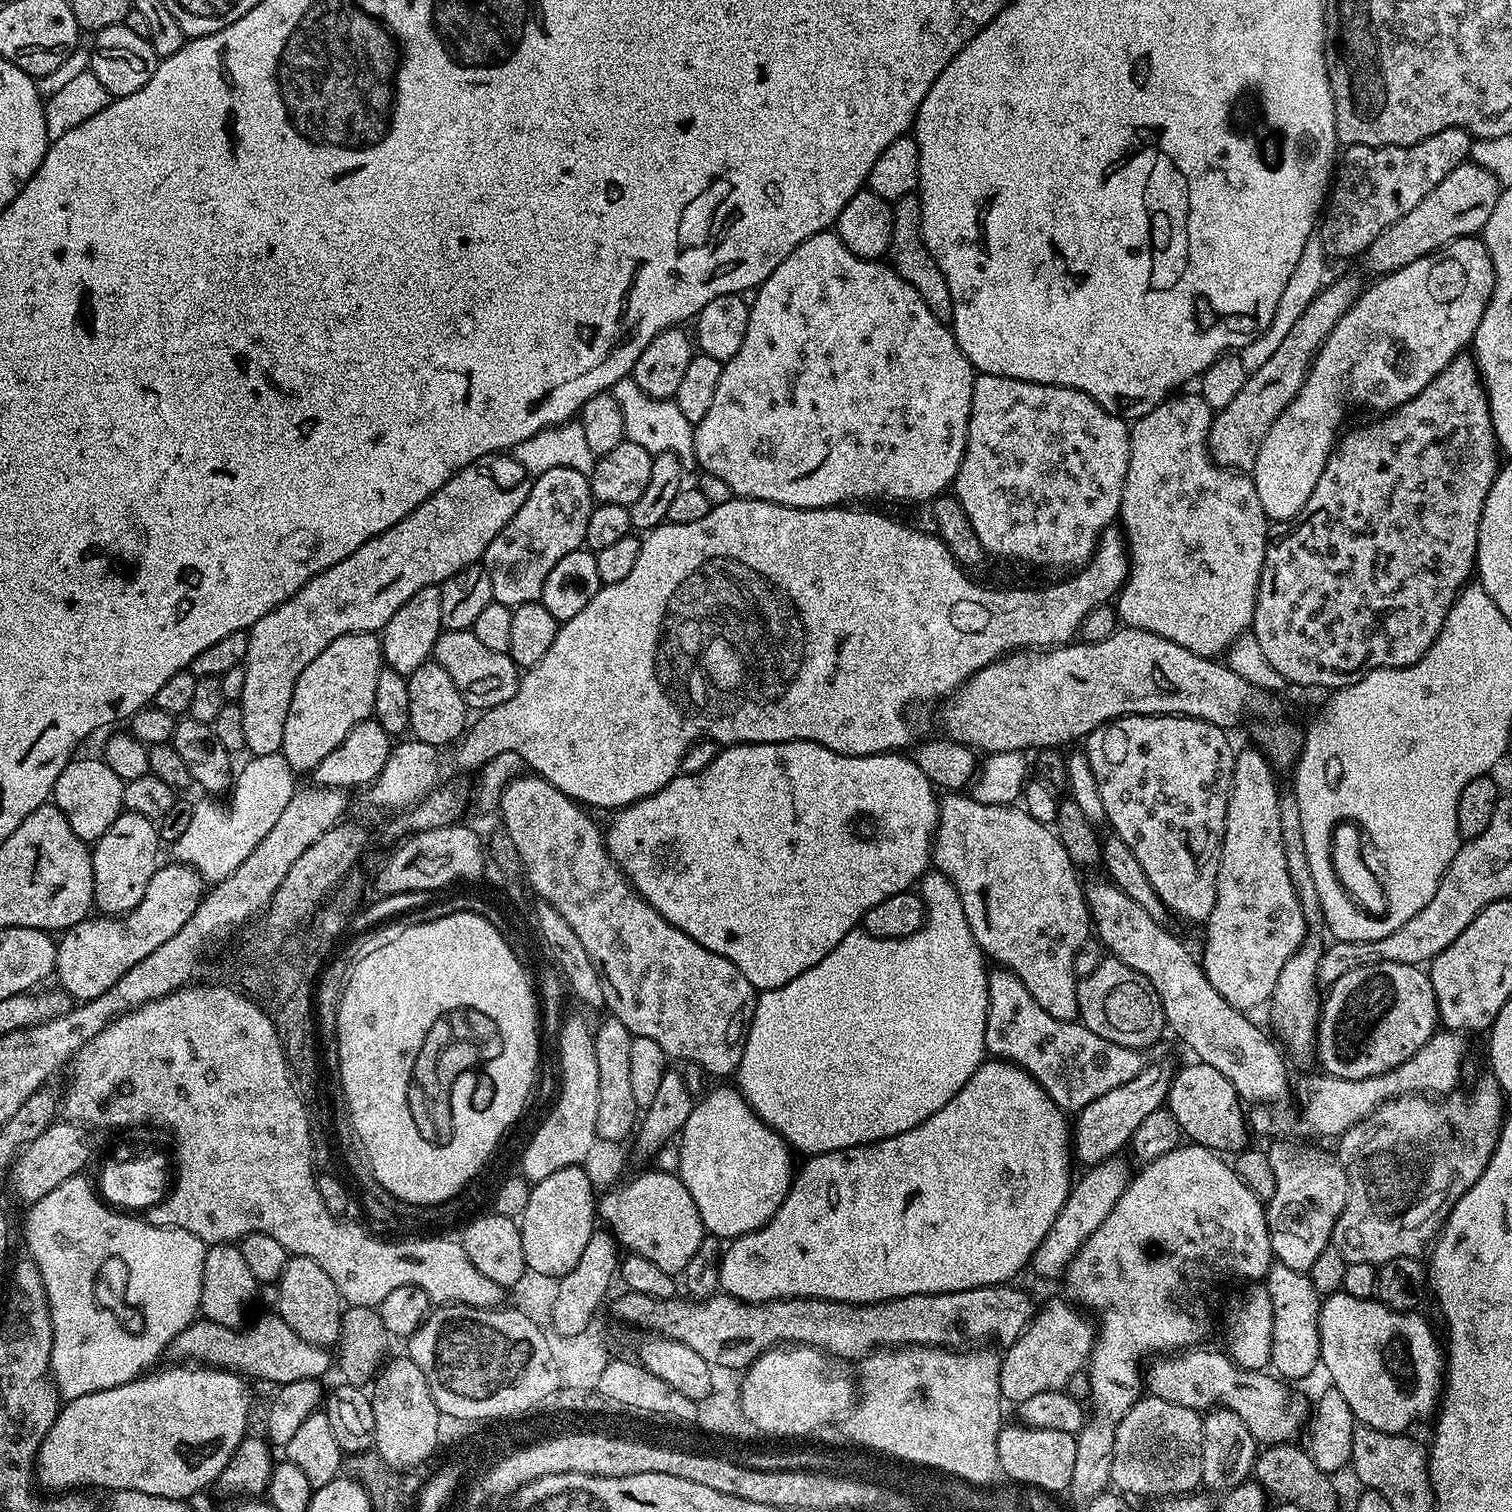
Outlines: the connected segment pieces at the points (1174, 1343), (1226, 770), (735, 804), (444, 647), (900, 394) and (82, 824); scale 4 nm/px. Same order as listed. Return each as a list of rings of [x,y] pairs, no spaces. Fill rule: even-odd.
[[[1191,1142],[1181,1143],[1179,1148],[1170,1150],[1170,1154],[1162,1154],[1162,1158],[1149,1161],[1143,1165],[1140,1173],[1133,1175],[1125,1188],[1125,1192],[1118,1200],[1102,1226],[1094,1231],[1090,1238],[1086,1239],[1084,1245],[1077,1250],[1076,1256],[1069,1262],[1062,1275],[1062,1282],[1067,1299],[1073,1305],[1087,1310],[1089,1313],[1096,1312],[1095,1319],[1098,1321],[1098,1331],[1094,1336],[1092,1355],[1088,1358],[1086,1371],[1090,1382],[1090,1415],[1084,1421],[1081,1432],[1075,1433],[1076,1449],[1074,1450],[1074,1478],[1072,1479],[1071,1495],[1077,1496],[1081,1502],[1087,1502],[1100,1495],[1111,1485],[1110,1466],[1114,1463],[1114,1434],[1118,1422],[1134,1406],[1142,1395],[1142,1365],[1149,1358],[1157,1354],[1176,1354],[1181,1350],[1187,1350],[1193,1346],[1200,1346],[1212,1332],[1212,1320],[1208,1317],[1208,1291],[1215,1286],[1219,1280],[1244,1280],[1243,1282],[1260,1282],[1267,1277],[1272,1269],[1274,1255],[1271,1246],[1271,1235],[1267,1228],[1267,1214],[1265,1212],[1265,1201],[1257,1195],[1257,1189],[1251,1183],[1247,1184],[1230,1165],[1225,1157],[1218,1152],[1211,1152],[1200,1144]]]
[[[1119,716],[1116,720],[1109,720],[1106,724],[1099,724],[1086,737],[1086,755],[1090,762],[1090,770],[1094,770],[1094,779],[1098,782],[1098,794],[1102,794],[1102,806],[1106,806],[1106,818],[1111,831],[1134,850],[1138,862],[1142,862],[1142,870],[1146,870],[1146,878],[1150,878],[1150,886],[1162,898],[1165,909],[1184,920],[1207,921],[1214,910],[1216,897],[1216,879],[1218,866],[1222,854],[1224,841],[1224,827],[1226,826],[1226,810],[1228,809],[1228,795],[1232,792],[1232,775],[1236,752],[1228,741],[1229,733],[1225,729],[1214,726],[1205,720],[1195,720],[1193,716]]]
[[[791,740],[790,742],[782,742],[781,744],[730,744],[721,747],[720,753],[714,758],[714,762],[710,762],[710,766],[706,770],[702,770],[698,774],[678,775],[666,785],[662,790],[658,790],[653,796],[642,798],[638,802],[628,805],[626,808],[619,809],[615,813],[616,816],[612,820],[612,825],[606,828],[606,843],[608,846],[608,855],[612,857],[612,861],[619,866],[621,872],[628,877],[632,887],[640,893],[642,899],[654,906],[654,910],[658,910],[658,914],[662,914],[662,918],[666,918],[668,924],[673,924],[678,930],[682,930],[682,934],[686,934],[690,938],[694,938],[694,942],[698,942],[702,946],[706,946],[706,950],[710,950],[714,954],[718,954],[722,958],[726,958],[730,962],[734,962],[734,966],[738,966],[738,970],[742,970],[742,974],[746,974],[748,981],[756,987],[757,990],[767,990],[777,988],[778,986],[786,986],[786,982],[794,982],[794,978],[798,978],[798,974],[802,974],[806,970],[810,970],[810,966],[818,966],[818,962],[822,962],[822,958],[826,958],[826,954],[830,954],[830,950],[834,950],[834,946],[838,946],[838,942],[848,940],[851,937],[852,927],[859,925],[863,921],[864,915],[867,914],[874,906],[878,906],[878,902],[882,902],[886,898],[890,898],[899,892],[907,892],[919,881],[925,872],[929,871],[930,861],[932,858],[932,845],[936,835],[936,823],[940,817],[940,806],[938,803],[937,789],[933,783],[928,780],[926,774],[916,764],[915,759],[908,754],[881,754],[879,756],[843,756],[834,750],[830,750],[821,744],[815,744],[809,740]]]
[[[471,630],[441,631],[438,642],[434,642],[431,659],[442,666],[446,674],[450,674],[454,686],[458,686],[462,698],[472,710],[505,704],[514,698],[516,687],[520,684],[521,669],[508,657],[508,653],[489,650],[482,642],[478,642],[478,638],[474,638]]]
[[[835,231],[819,232],[803,240],[788,255],[786,262],[782,262],[782,266],[778,266],[778,270],[774,270],[774,274],[770,274],[770,278],[760,285],[758,300],[748,309],[746,338],[742,338],[738,354],[723,361],[723,365],[710,411],[702,422],[694,426],[692,441],[699,471],[722,478],[722,482],[730,486],[733,497],[765,500],[787,508],[831,508],[860,502],[856,500],[880,496],[885,492],[892,500],[909,500],[912,504],[920,504],[923,500],[931,502],[945,495],[953,487],[964,457],[977,373],[966,354],[962,354],[957,346],[951,327],[930,314],[930,306],[922,302],[922,294],[918,294],[918,290],[914,290],[914,286],[910,286],[910,282],[903,280],[895,268],[887,263],[862,260],[854,255]]]
[[[74,758],[62,770],[62,774],[58,774],[51,799],[56,811],[62,813],[66,822],[70,822],[70,830],[74,830],[82,842],[95,842],[102,838],[102,834],[106,834],[106,830],[110,830],[114,818],[125,811],[125,781],[120,780],[118,774],[104,764],[103,759],[80,759]]]

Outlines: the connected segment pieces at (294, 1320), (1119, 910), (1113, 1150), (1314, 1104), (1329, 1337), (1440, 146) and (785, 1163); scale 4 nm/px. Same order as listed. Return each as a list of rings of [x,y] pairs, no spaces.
[[[292,1256],[279,1278],[279,1288],[275,1311],[284,1319],[286,1326],[298,1334],[298,1338],[320,1348],[328,1348],[337,1343],[340,1337],[342,1301],[330,1274],[326,1274],[326,1270],[322,1270],[314,1258]]]
[[[1101,878],[1101,880],[1094,881],[1093,884],[1085,883],[1084,897],[1088,903],[1095,935],[1101,945],[1115,959],[1138,970],[1138,974],[1142,974],[1148,979],[1150,986],[1154,986],[1154,990],[1162,1002],[1165,1025],[1196,1055],[1193,1057],[1199,1063],[1214,1066],[1214,1070],[1218,1070],[1218,1074],[1222,1074],[1232,1083],[1241,1101],[1247,1102],[1249,1105],[1252,1103],[1252,1106],[1268,1106],[1271,1105],[1271,1100],[1280,1100],[1287,1092],[1289,1095],[1288,1068],[1284,1065],[1283,1051],[1279,1045],[1274,1040],[1273,1043],[1254,1021],[1247,1020],[1244,1017],[1247,1015],[1241,1009],[1230,1006],[1230,1002],[1226,1002],[1226,998],[1222,998],[1222,994],[1218,994],[1218,990],[1214,990],[1214,986],[1210,986],[1201,961],[1197,957],[1196,960],[1192,957],[1191,950],[1174,933],[1167,932],[1161,921],[1150,918],[1150,914],[1146,914],[1146,910],[1142,910],[1142,906],[1138,906],[1138,902],[1134,902],[1134,898],[1126,898],[1126,894],[1120,892],[1117,884],[1111,883],[1107,879]]]
[[[1149,1063],[1130,1082],[1109,1090],[1102,1098],[1094,1098],[1074,1120],[1075,1159],[1079,1163],[1081,1160],[1084,1166],[1091,1166],[1121,1153],[1122,1148],[1129,1145],[1134,1130],[1138,1130],[1138,1122],[1153,1110],[1165,1107],[1173,1075],[1174,1068],[1170,1065]]]
[[[1438,1030],[1418,1050],[1418,1054],[1410,1054],[1402,1066],[1394,1066],[1386,1074],[1378,1074],[1374,1078],[1361,1080],[1343,1080],[1337,1076],[1319,1074],[1320,1076],[1304,1076],[1295,1081],[1294,1096],[1300,1103],[1296,1112],[1296,1128],[1302,1135],[1333,1136],[1339,1138],[1350,1126],[1359,1120],[1365,1120],[1378,1106],[1387,1100],[1399,1096],[1413,1094],[1447,1094],[1457,1087],[1460,1080],[1460,1067],[1464,1064],[1464,1055],[1468,1052],[1468,1044],[1458,1032]]]
[[[1342,1290],[1332,1293],[1331,1296],[1323,1297],[1320,1306],[1320,1364],[1322,1368],[1328,1371],[1328,1376],[1332,1379],[1329,1380],[1331,1387],[1337,1388],[1342,1394],[1342,1398],[1346,1398],[1346,1403],[1350,1405],[1350,1410],[1356,1415],[1357,1421],[1363,1427],[1382,1430],[1383,1432],[1404,1434],[1409,1431],[1408,1427],[1411,1424],[1416,1424],[1419,1420],[1426,1419],[1428,1415],[1431,1417],[1437,1411],[1442,1399],[1442,1389],[1446,1379],[1446,1356],[1442,1351],[1441,1341],[1440,1344],[1436,1341],[1436,1336],[1432,1333],[1432,1328],[1428,1325],[1427,1318],[1420,1315],[1419,1311],[1399,1312],[1393,1308],[1388,1308],[1375,1298],[1371,1300],[1350,1298],[1350,1294],[1346,1294]]]
[[[1447,128],[1405,148],[1371,148],[1357,144],[1345,147],[1335,165],[1326,207],[1318,224],[1324,251],[1332,258],[1359,257],[1378,234],[1398,222],[1398,218],[1410,214],[1450,170],[1469,159],[1473,139],[1465,128]]]
[[[735,1087],[716,1088],[713,1092],[709,1092],[709,1090],[705,1091],[703,1095],[693,1103],[690,1118],[686,1118],[686,1126],[680,1131],[678,1147],[680,1149],[680,1169],[678,1171],[680,1180],[686,1186],[686,1190],[690,1190],[690,1198],[694,1198],[694,1206],[698,1206],[698,1214],[702,1218],[705,1229],[707,1229],[711,1235],[713,1232],[714,1235],[721,1236],[724,1242],[731,1241],[738,1236],[745,1236],[747,1232],[753,1232],[754,1230],[763,1228],[765,1224],[768,1224],[770,1218],[774,1218],[778,1206],[782,1206],[782,1202],[788,1193],[788,1187],[792,1184],[794,1175],[794,1164],[792,1168],[792,1156],[794,1157],[793,1149],[789,1148],[785,1140],[783,1140],[770,1125],[766,1122],[762,1122],[762,1118],[758,1118],[756,1111],[744,1101],[744,1097],[740,1095]]]

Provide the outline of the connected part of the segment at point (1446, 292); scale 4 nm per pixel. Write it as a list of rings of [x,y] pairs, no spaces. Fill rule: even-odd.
[[[1463,236],[1452,240],[1445,248],[1439,248],[1436,252],[1418,258],[1418,262],[1410,262],[1410,266],[1402,266],[1402,270],[1381,275],[1377,280],[1380,280],[1377,284],[1372,284],[1369,288],[1367,285],[1361,291],[1359,298],[1350,306],[1350,310],[1346,310],[1346,314],[1342,314],[1342,318],[1338,318],[1338,326],[1334,326],[1334,330],[1330,330],[1326,342],[1321,346],[1320,353],[1308,371],[1302,390],[1296,395],[1294,402],[1290,402],[1290,406],[1286,406],[1286,410],[1280,415],[1278,422],[1274,422],[1274,426],[1270,426],[1270,434],[1266,434],[1266,442],[1262,442],[1262,450],[1258,450],[1256,466],[1250,475],[1256,484],[1258,498],[1262,502],[1262,510],[1268,516],[1269,521],[1293,520],[1302,510],[1302,506],[1306,506],[1306,498],[1310,498],[1310,494],[1314,494],[1314,486],[1318,486],[1318,478],[1322,478],[1322,470],[1338,440],[1336,427],[1343,422],[1348,408],[1384,408],[1383,410],[1399,408],[1400,405],[1419,394],[1455,356],[1463,353],[1471,345],[1472,336],[1478,330],[1478,322],[1482,322],[1482,314],[1490,302],[1492,291],[1496,285],[1496,275],[1490,254],[1486,250],[1483,239],[1476,236]]]

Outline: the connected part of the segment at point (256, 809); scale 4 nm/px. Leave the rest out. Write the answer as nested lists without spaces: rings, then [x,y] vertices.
[[[283,753],[252,756],[248,760],[235,775],[228,808],[214,801],[217,800],[214,798],[195,801],[188,829],[171,843],[173,859],[195,869],[205,883],[225,881],[234,874],[278,822],[279,815],[286,810],[297,789],[298,784],[294,782],[296,774]]]

